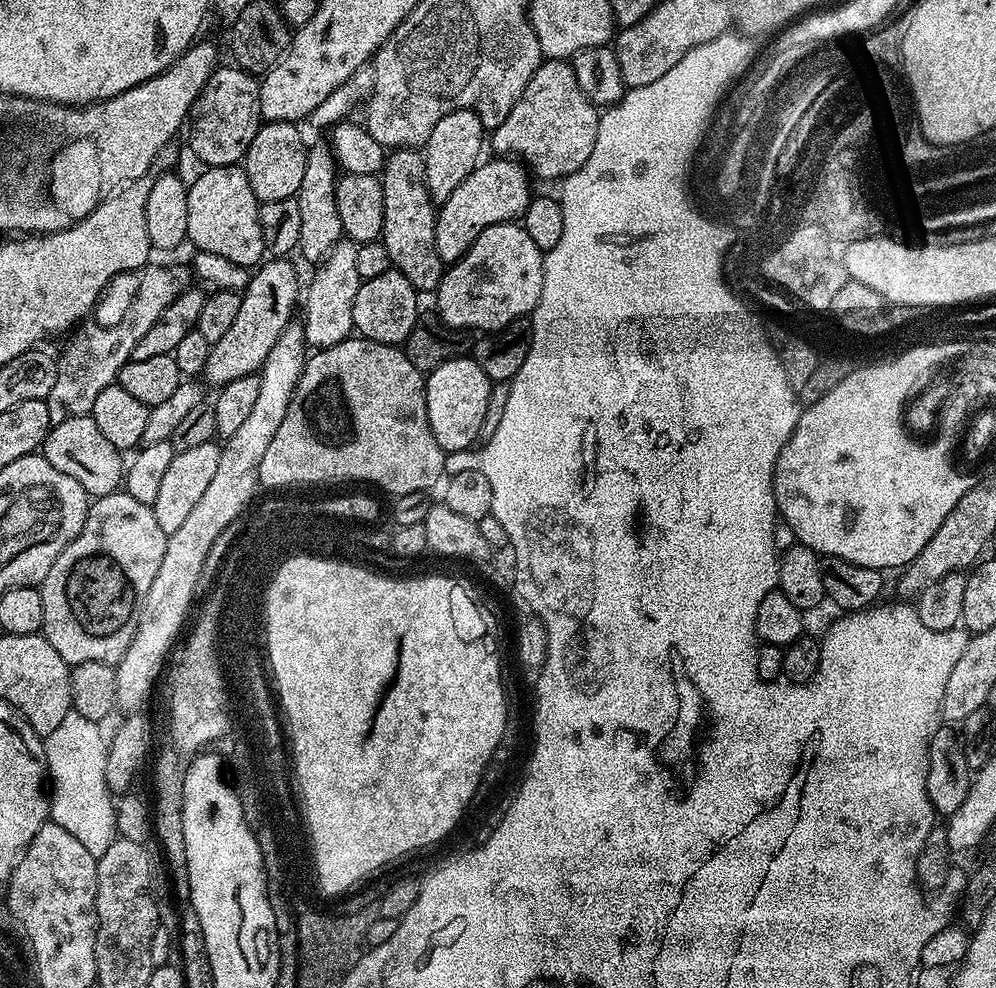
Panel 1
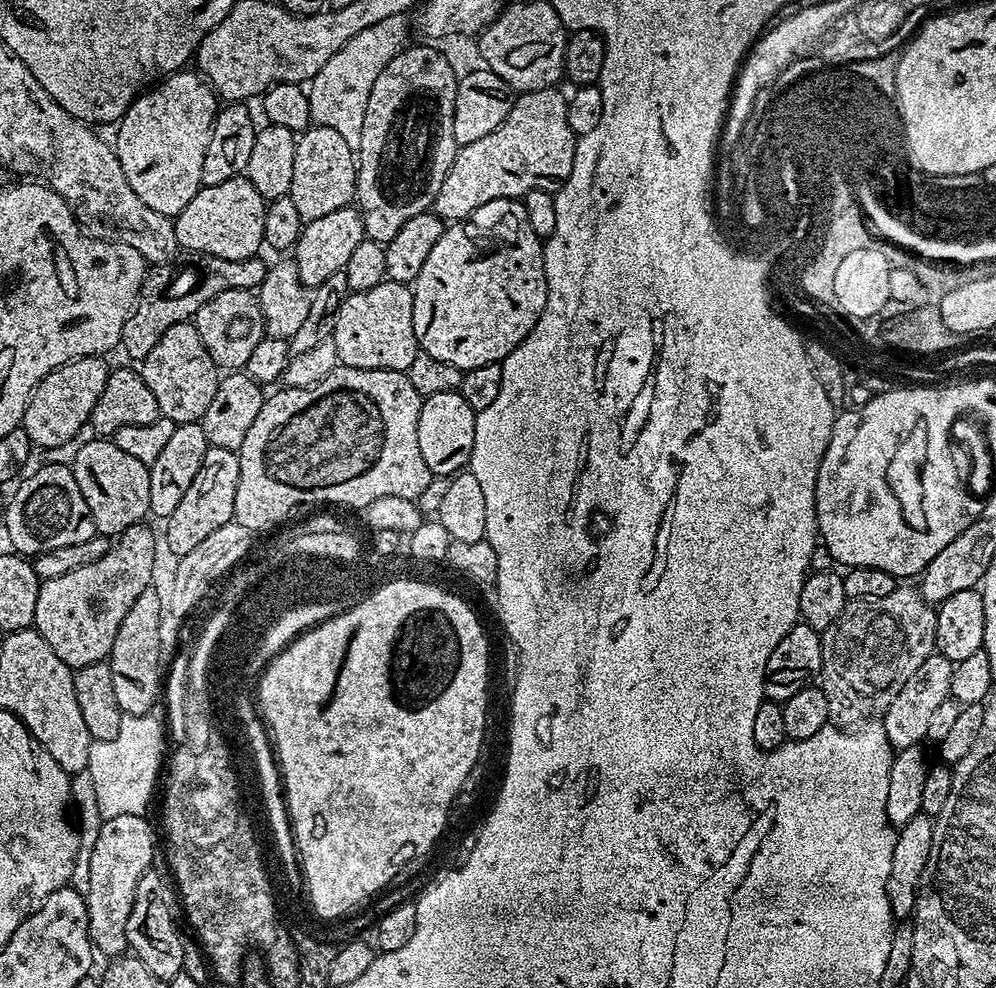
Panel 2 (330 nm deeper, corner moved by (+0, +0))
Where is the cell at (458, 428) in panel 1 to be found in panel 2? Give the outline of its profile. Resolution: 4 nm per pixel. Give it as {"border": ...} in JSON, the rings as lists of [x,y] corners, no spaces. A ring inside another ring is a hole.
{"border":[[[460,391],[423,397],[418,414],[418,448],[433,477],[453,477],[469,467],[476,437],[476,414]]]}

